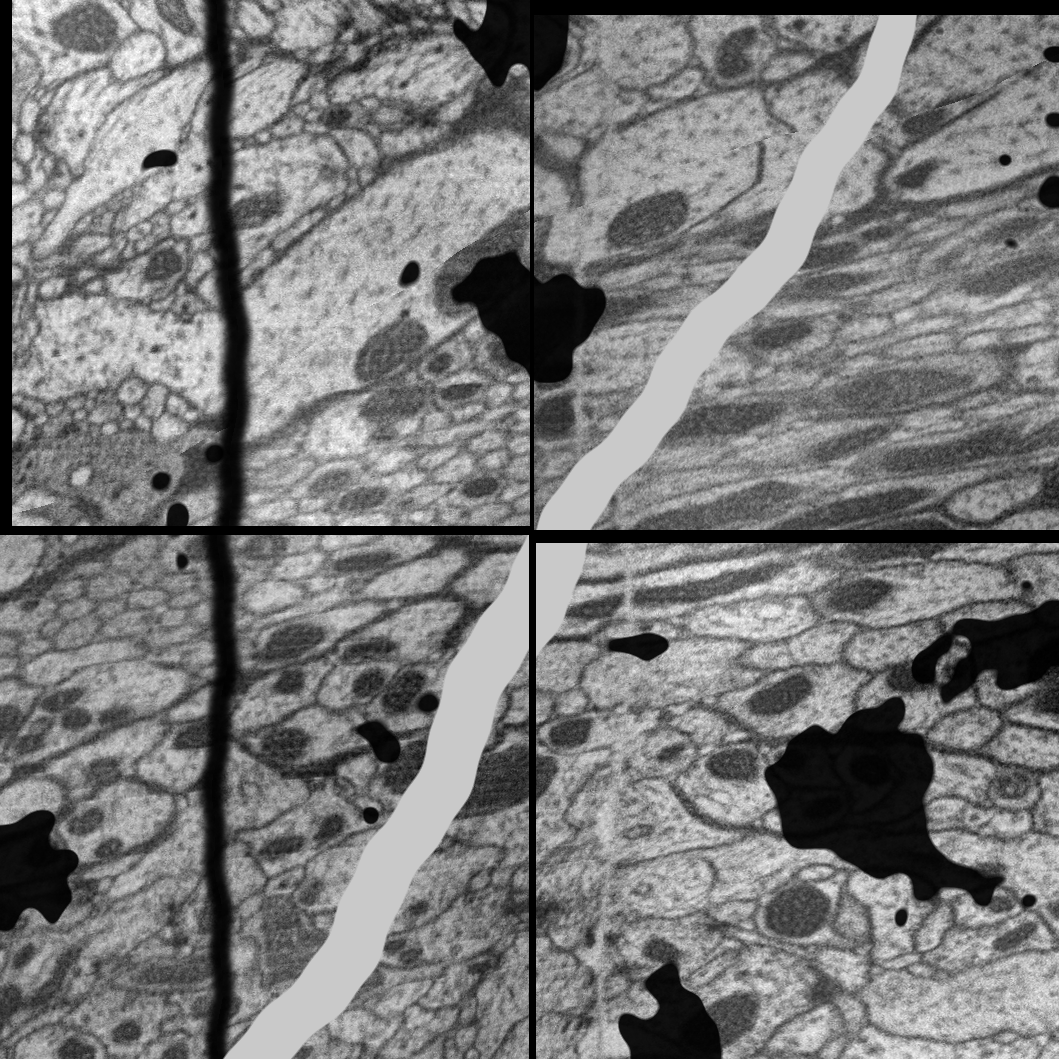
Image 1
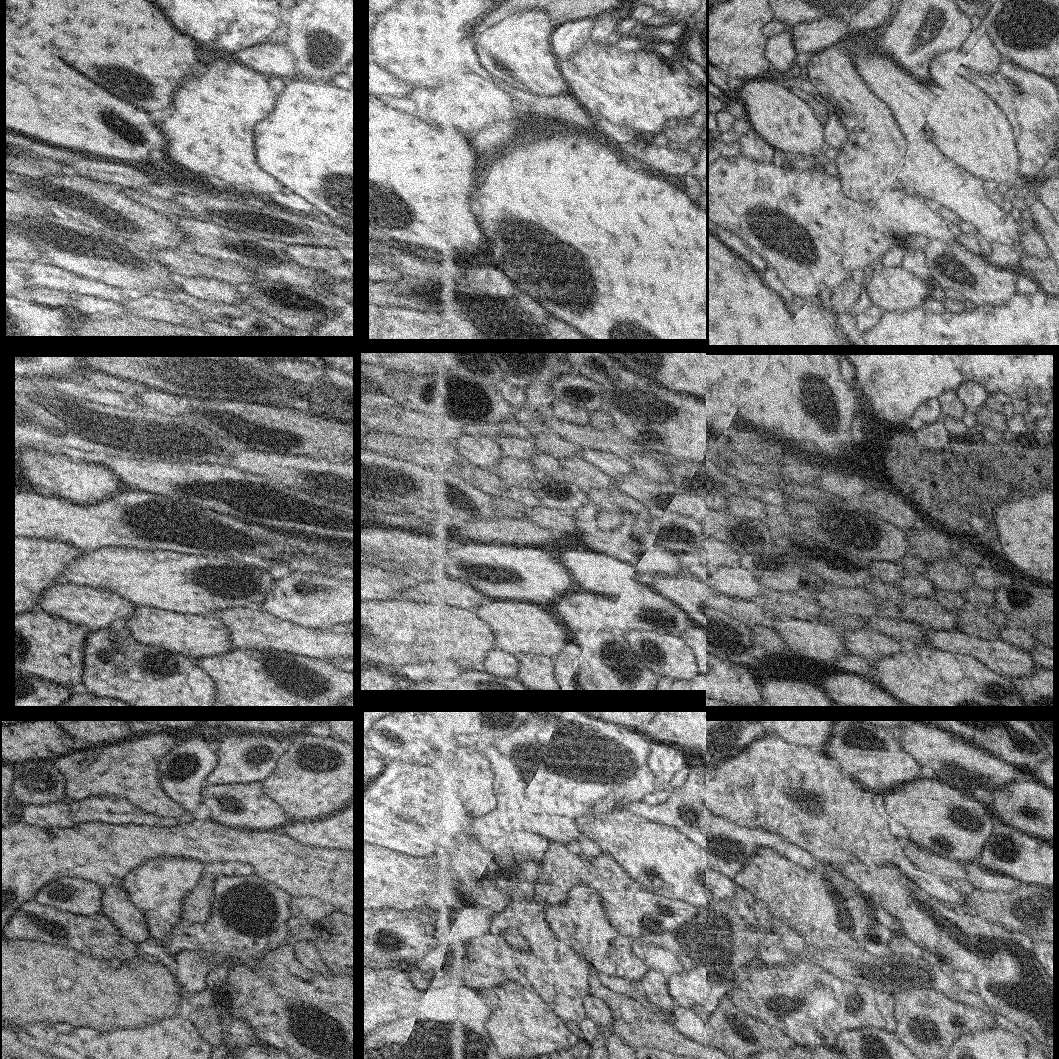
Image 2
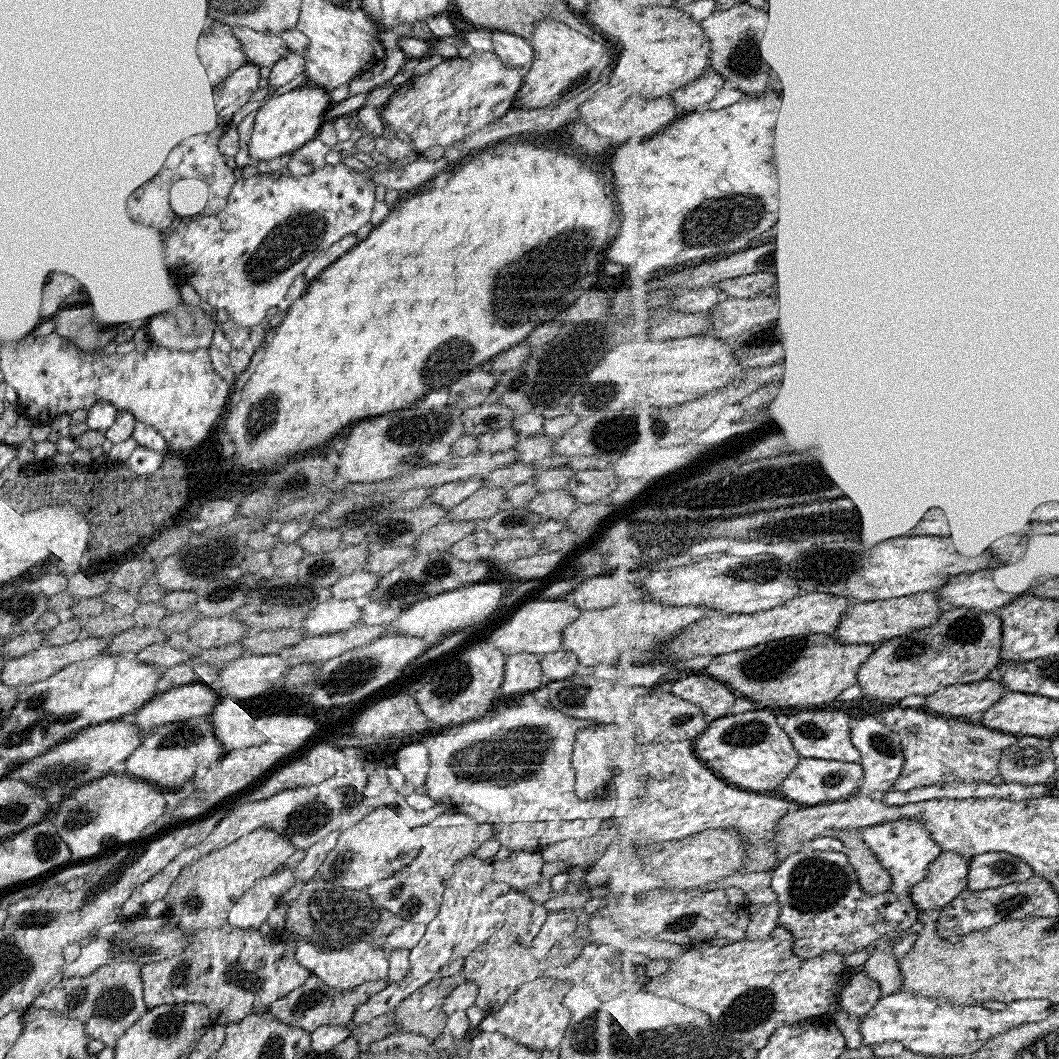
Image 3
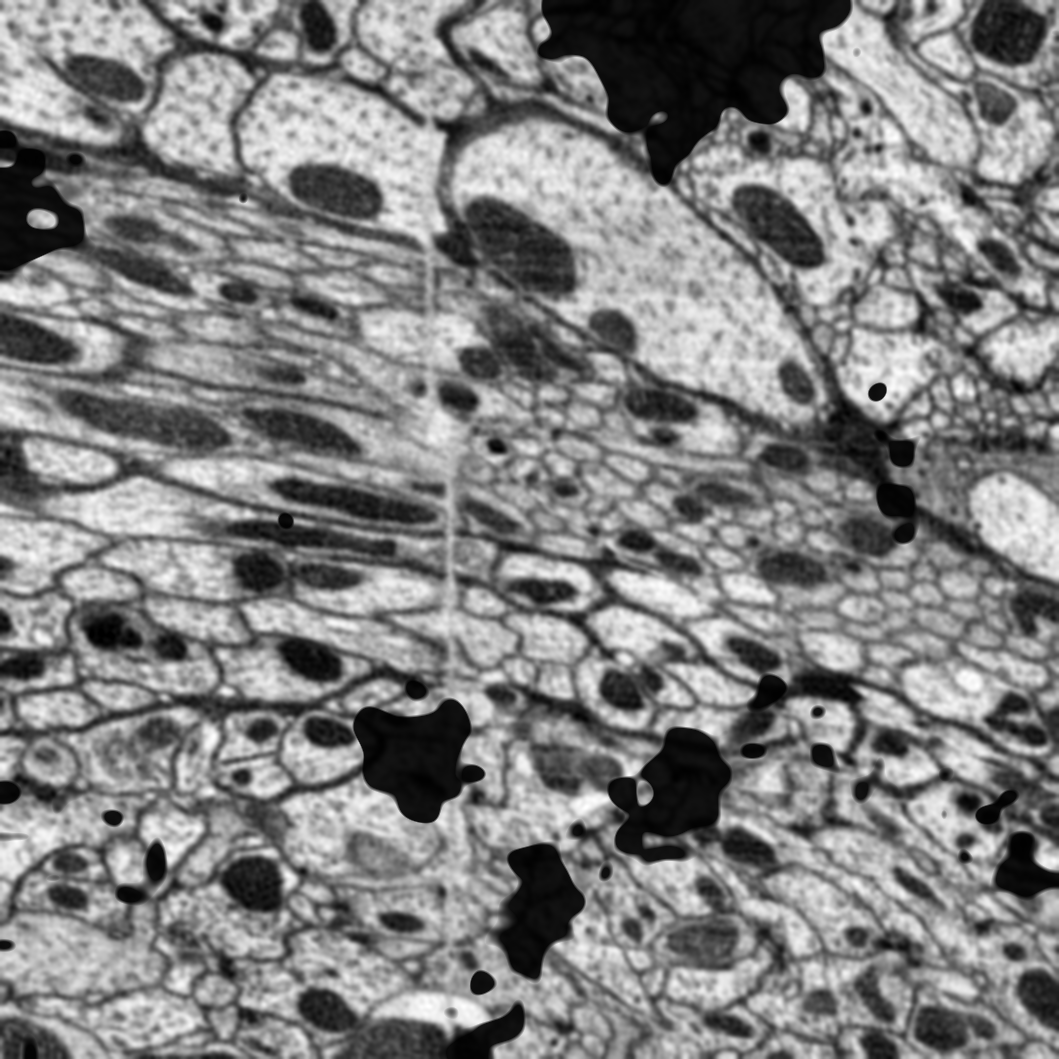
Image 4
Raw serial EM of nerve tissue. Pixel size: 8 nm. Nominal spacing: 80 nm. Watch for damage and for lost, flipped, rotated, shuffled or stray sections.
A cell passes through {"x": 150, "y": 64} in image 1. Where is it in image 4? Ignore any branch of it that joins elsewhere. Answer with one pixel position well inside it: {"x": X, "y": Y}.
{"x": 947, "y": 51}

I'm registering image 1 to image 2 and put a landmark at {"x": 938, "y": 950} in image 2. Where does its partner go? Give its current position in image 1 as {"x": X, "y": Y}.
{"x": 110, "y": 952}

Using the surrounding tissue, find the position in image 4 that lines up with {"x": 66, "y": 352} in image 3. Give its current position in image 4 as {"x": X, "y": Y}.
{"x": 998, "y": 330}

